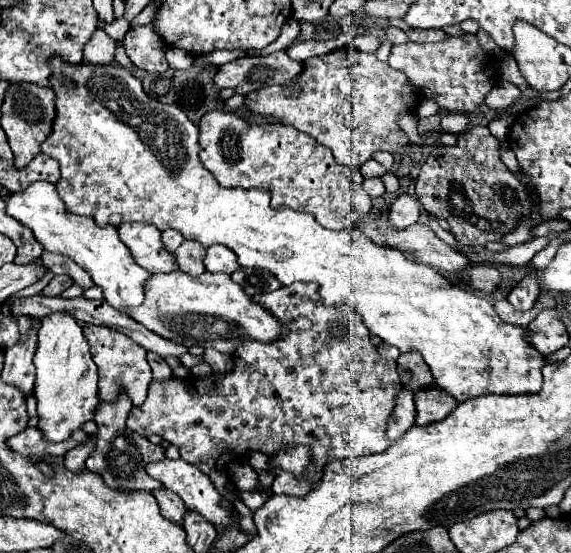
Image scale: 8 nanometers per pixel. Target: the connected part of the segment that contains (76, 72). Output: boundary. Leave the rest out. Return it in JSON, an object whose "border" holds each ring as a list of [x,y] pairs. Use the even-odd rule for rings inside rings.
{"border":[[[84,61],[80,65],[66,65],[62,77],[70,79],[74,85],[68,87],[58,77],[48,77],[42,83],[56,93],[56,117],[52,133],[42,143],[42,153],[60,163],[62,177],[56,183],[56,191],[68,211],[90,215],[100,225],[118,227],[120,223],[142,221],[156,225],[160,231],[176,229],[184,239],[194,239],[204,247],[224,245],[236,253],[242,267],[268,269],[282,285],[316,281],[326,305],[348,301],[362,315],[372,335],[398,347],[400,353],[418,351],[440,389],[450,393],[456,401],[488,393],[530,395],[540,391],[544,357],[536,357],[536,349],[526,341],[528,329],[504,323],[486,299],[458,285],[450,285],[436,269],[406,259],[402,251],[374,245],[358,229],[324,229],[308,213],[292,209],[274,211],[268,191],[222,187],[198,159],[198,127],[178,107],[148,97],[140,79],[134,77],[130,69],[112,63],[94,65]]]}

